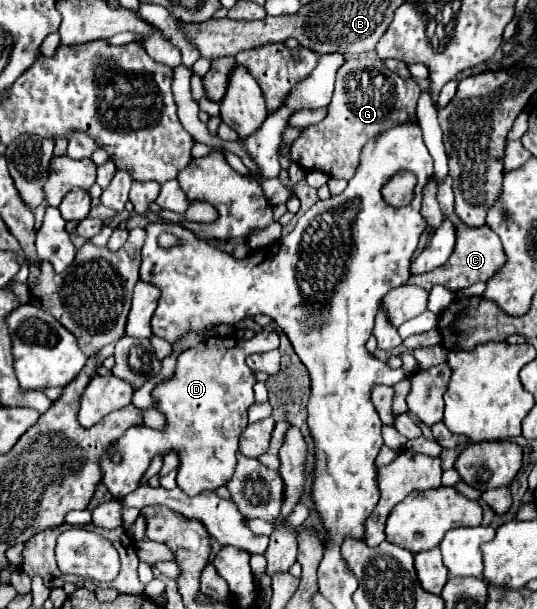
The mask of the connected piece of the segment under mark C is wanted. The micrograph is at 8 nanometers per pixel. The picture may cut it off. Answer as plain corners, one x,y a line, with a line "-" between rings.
457,223
457,247
455,247
453,255
447,259
447,263
433,269
433,271
411,275
407,283
419,285
427,291
433,285
443,285
449,291
459,291
459,289
469,287
473,283
487,281
505,261
507,261
507,255
501,247
501,239
497,237
497,233
493,233
489,227
465,227
463,223

